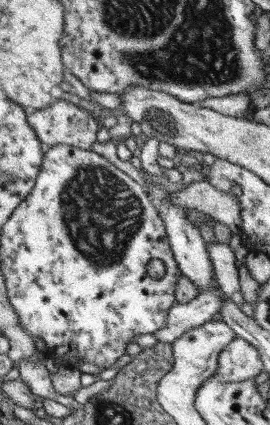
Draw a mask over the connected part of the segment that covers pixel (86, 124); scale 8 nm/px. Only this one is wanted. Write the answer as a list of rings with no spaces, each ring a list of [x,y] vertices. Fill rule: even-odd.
[[[63,99],[54,100],[46,108],[26,111],[25,117],[45,148],[66,144],[90,151],[99,129],[92,114]]]

